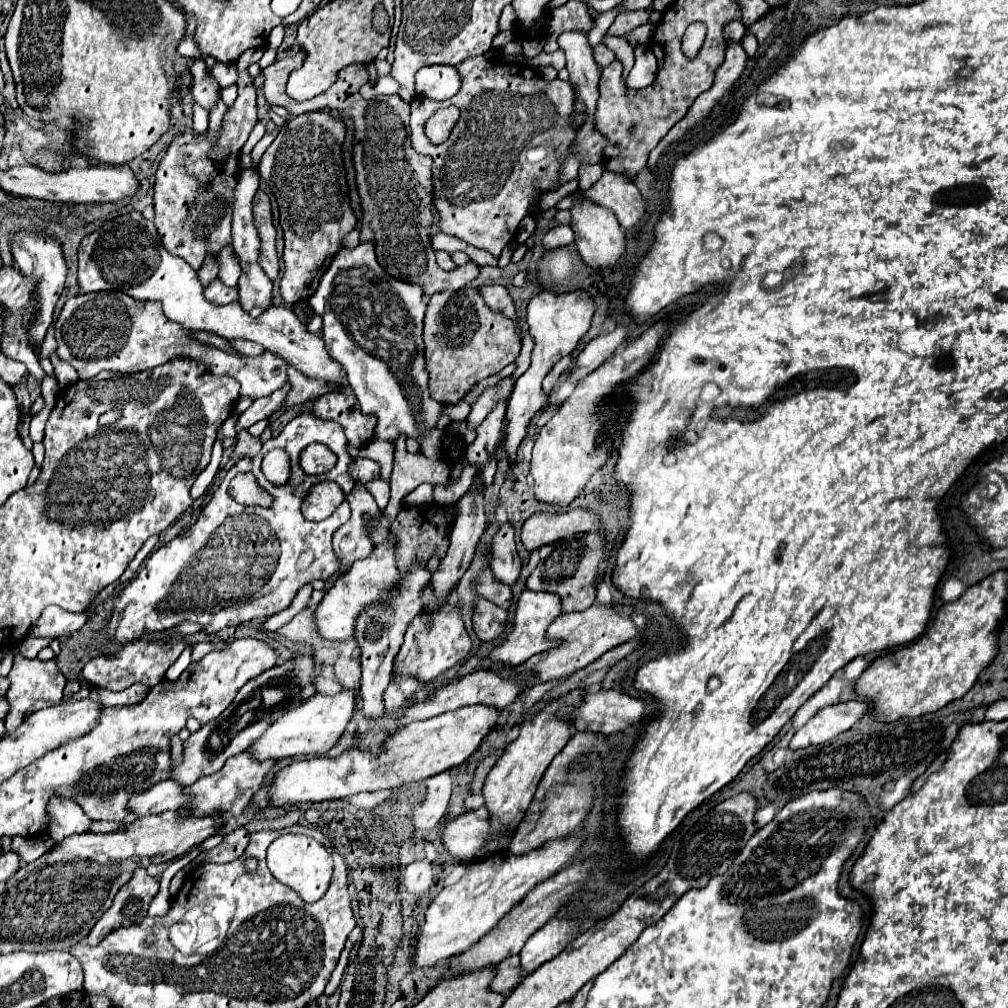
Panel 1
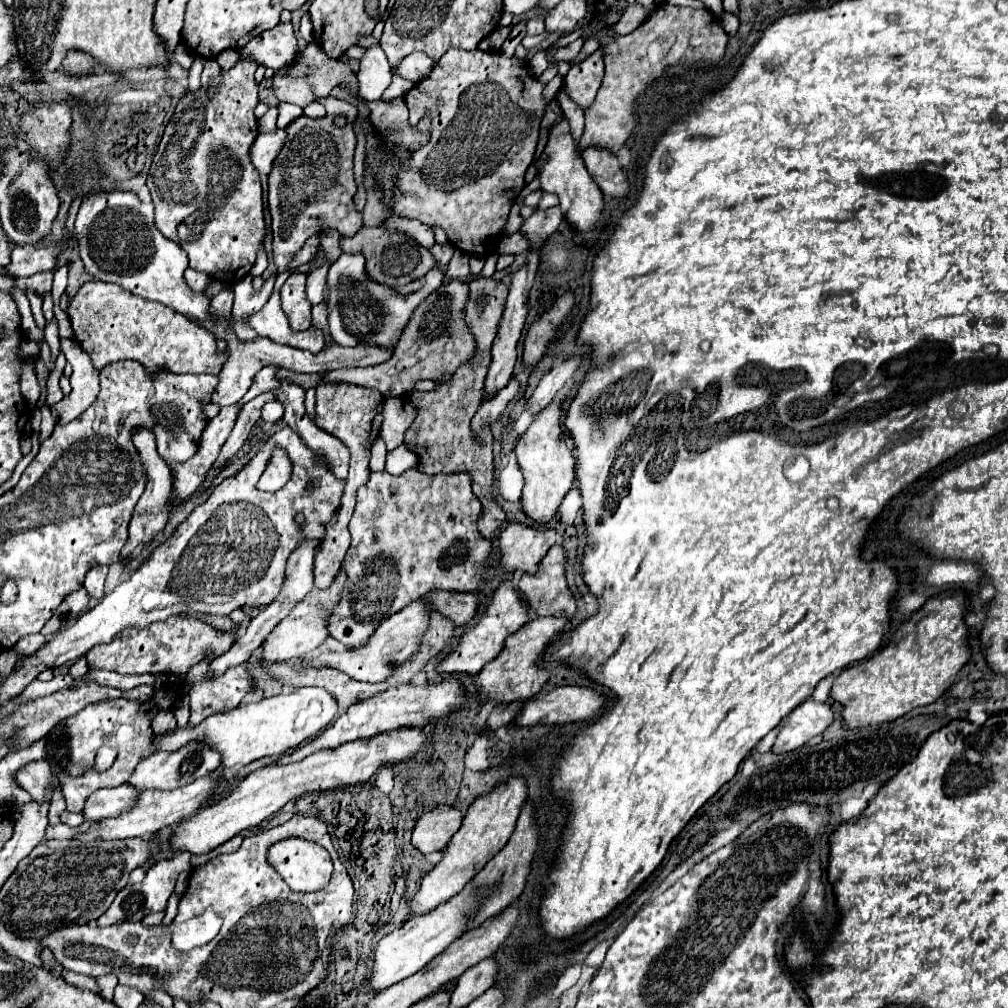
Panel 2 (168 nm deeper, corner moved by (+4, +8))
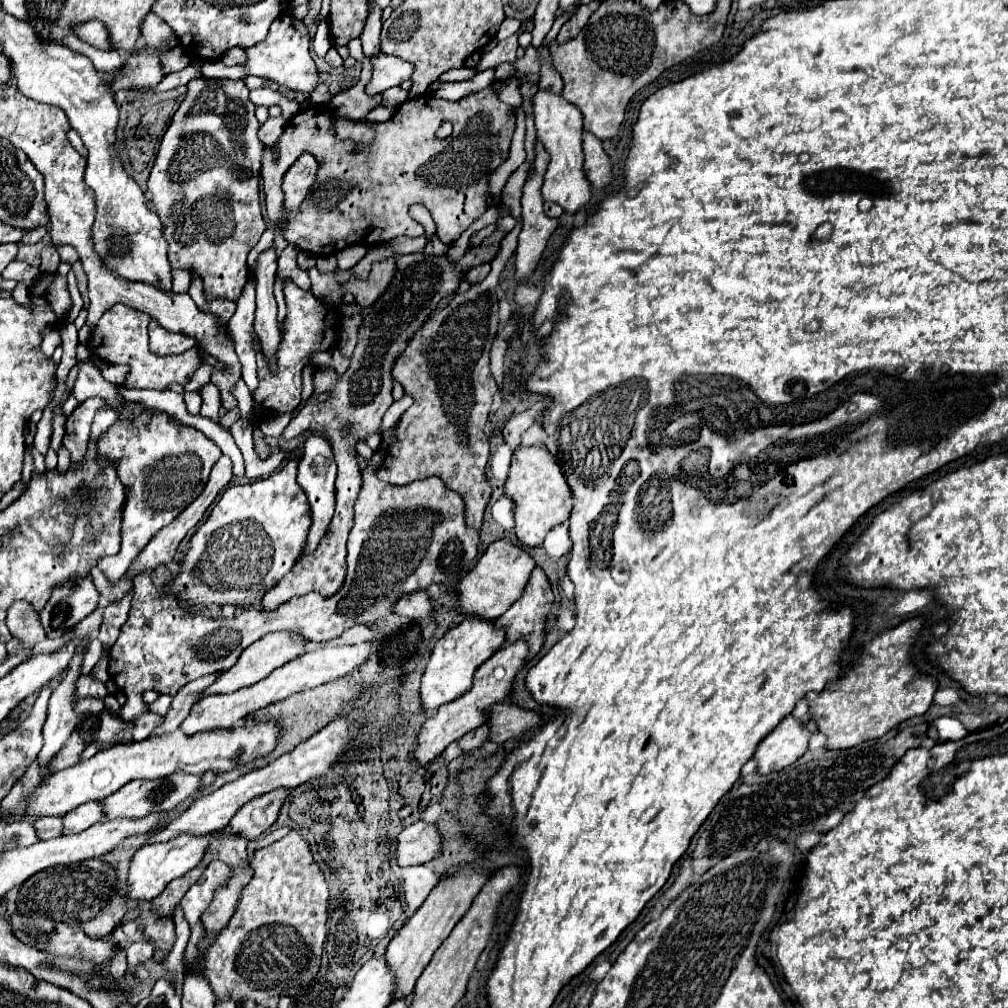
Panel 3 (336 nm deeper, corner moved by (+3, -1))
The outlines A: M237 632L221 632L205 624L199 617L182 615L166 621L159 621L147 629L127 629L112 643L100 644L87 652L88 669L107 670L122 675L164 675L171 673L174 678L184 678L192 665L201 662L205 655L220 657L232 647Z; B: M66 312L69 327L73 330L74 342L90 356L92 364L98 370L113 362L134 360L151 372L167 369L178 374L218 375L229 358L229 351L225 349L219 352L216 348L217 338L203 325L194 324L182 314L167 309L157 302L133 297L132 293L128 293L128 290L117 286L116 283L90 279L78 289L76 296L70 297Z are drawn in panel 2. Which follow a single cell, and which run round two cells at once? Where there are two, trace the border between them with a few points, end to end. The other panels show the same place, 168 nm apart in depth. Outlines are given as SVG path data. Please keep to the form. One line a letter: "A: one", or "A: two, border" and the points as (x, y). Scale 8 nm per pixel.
A: one
B: one

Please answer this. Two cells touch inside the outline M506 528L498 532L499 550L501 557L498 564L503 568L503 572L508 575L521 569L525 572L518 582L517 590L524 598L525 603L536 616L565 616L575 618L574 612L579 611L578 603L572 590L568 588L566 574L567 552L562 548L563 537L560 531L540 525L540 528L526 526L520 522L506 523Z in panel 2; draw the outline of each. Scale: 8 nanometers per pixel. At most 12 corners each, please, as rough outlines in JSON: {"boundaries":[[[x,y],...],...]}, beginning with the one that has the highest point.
{"boundaries":[[[520,522],[498,532],[498,564],[506,575],[536,572],[560,531]],[[551,546],[517,590],[536,616],[574,619],[579,601],[564,572],[567,552]]]}

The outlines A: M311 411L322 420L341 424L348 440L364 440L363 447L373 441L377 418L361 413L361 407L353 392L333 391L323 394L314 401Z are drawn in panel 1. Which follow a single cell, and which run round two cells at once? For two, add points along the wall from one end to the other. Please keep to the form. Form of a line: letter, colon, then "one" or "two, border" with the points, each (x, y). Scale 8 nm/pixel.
A: one

